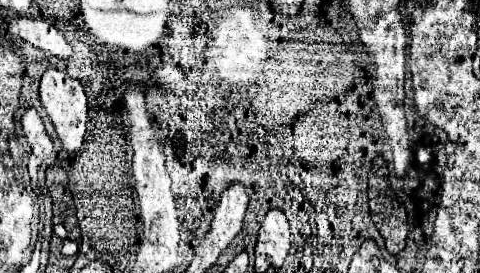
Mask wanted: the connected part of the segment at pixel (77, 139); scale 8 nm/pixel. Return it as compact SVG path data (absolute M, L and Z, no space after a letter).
M49 66L43 72L41 84L39 84L39 98L55 126L55 132L57 132L63 148L67 152L79 150L83 144L85 132L87 132L87 96L85 96L83 84L79 80L71 78L67 72L61 72L61 70Z

